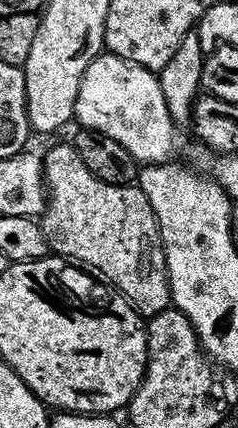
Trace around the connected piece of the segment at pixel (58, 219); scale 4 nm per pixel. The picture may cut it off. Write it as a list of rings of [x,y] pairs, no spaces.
[[[77,146],[54,147],[47,155],[44,155],[44,187],[48,192],[46,210],[41,216],[41,221],[46,225],[46,232],[53,240],[58,251],[70,255],[75,264],[86,265],[94,271],[100,267],[107,271],[118,281],[122,281],[120,271],[126,269],[126,259],[134,263],[134,271],[143,272],[138,263],[147,266],[148,253],[150,251],[150,235],[157,236],[160,230],[158,216],[154,214],[154,206],[146,192],[138,185],[115,185],[103,183],[84,165]]]

